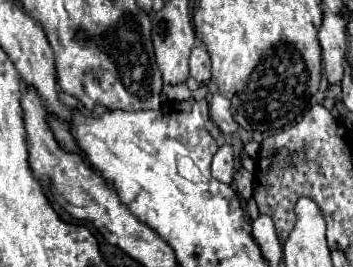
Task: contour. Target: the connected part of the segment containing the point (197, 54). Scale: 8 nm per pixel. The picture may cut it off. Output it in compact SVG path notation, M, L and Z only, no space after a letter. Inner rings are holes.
M193 48L191 50L191 58L189 58L189 70L191 76L201 84L201 82L209 82L211 78L211 60L207 50L201 48Z

